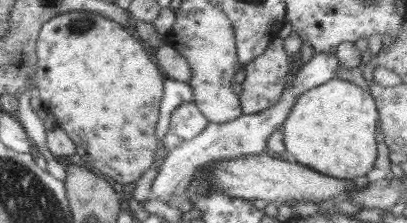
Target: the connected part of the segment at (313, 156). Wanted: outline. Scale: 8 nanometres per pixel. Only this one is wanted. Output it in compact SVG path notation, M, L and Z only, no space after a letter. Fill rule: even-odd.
M334 78L305 91L296 99L283 123L283 142L298 164L334 179L360 181L374 168L377 159L375 135L378 119L377 105L370 92L347 80Z

